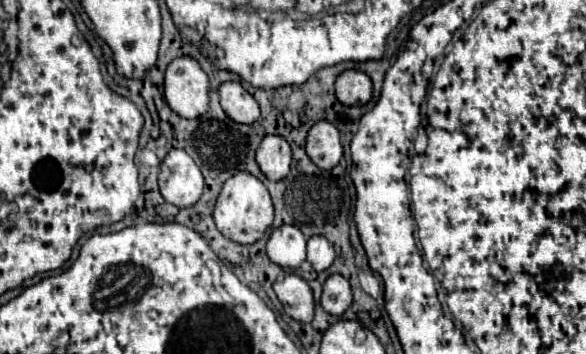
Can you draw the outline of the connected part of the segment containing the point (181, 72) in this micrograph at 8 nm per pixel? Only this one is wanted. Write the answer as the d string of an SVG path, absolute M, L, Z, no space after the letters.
M184 54L170 62L166 70L164 96L170 108L182 118L198 118L208 110L210 82L196 58Z

